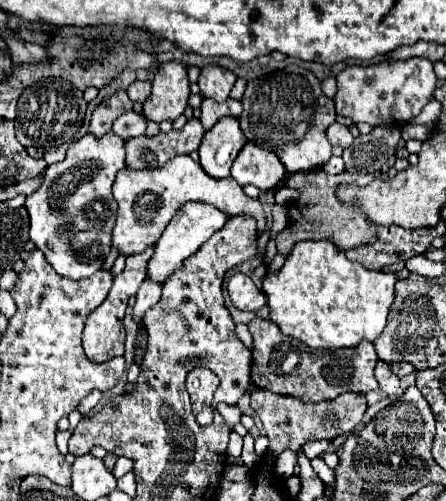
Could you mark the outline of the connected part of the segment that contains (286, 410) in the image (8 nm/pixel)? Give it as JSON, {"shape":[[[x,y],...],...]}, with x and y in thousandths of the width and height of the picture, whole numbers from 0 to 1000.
{"shape":[[[574,774],[565,782],[565,818],[583,830],[596,870],[605,878],[601,894],[601,922],[610,922],[632,898],[668,898],[691,878],[744,878],[762,866],[785,866],[794,854],[812,842],[812,830],[821,822],[821,794],[816,786],[776,782],[749,798],[726,798],[717,806],[677,802],[655,790],[628,790],[587,774]]]}

